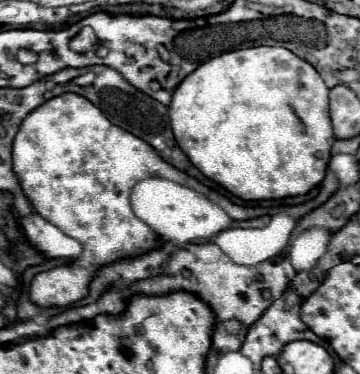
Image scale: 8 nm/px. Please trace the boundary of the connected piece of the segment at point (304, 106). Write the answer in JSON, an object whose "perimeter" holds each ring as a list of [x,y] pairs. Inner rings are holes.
{"perimeter":[[[249,47],[249,49],[239,49],[239,51],[231,51],[231,53],[223,53],[219,57],[213,57],[209,61],[205,61],[203,65],[199,65],[193,73],[189,73],[181,85],[173,91],[173,99],[169,105],[169,115],[173,113],[173,135],[175,141],[179,143],[179,147],[187,153],[189,161],[211,181],[219,183],[223,189],[227,189],[231,195],[243,199],[243,201],[269,201],[269,199],[285,199],[285,197],[297,197],[297,195],[305,195],[309,193],[313,187],[317,187],[327,171],[327,163],[329,163],[329,151],[331,145],[335,141],[333,137],[333,129],[331,129],[331,119],[329,119],[329,89],[323,83],[323,79],[319,77],[319,73],[313,69],[313,65],[309,65],[307,61],[299,59],[297,55],[293,55],[289,49],[285,47]]]}

